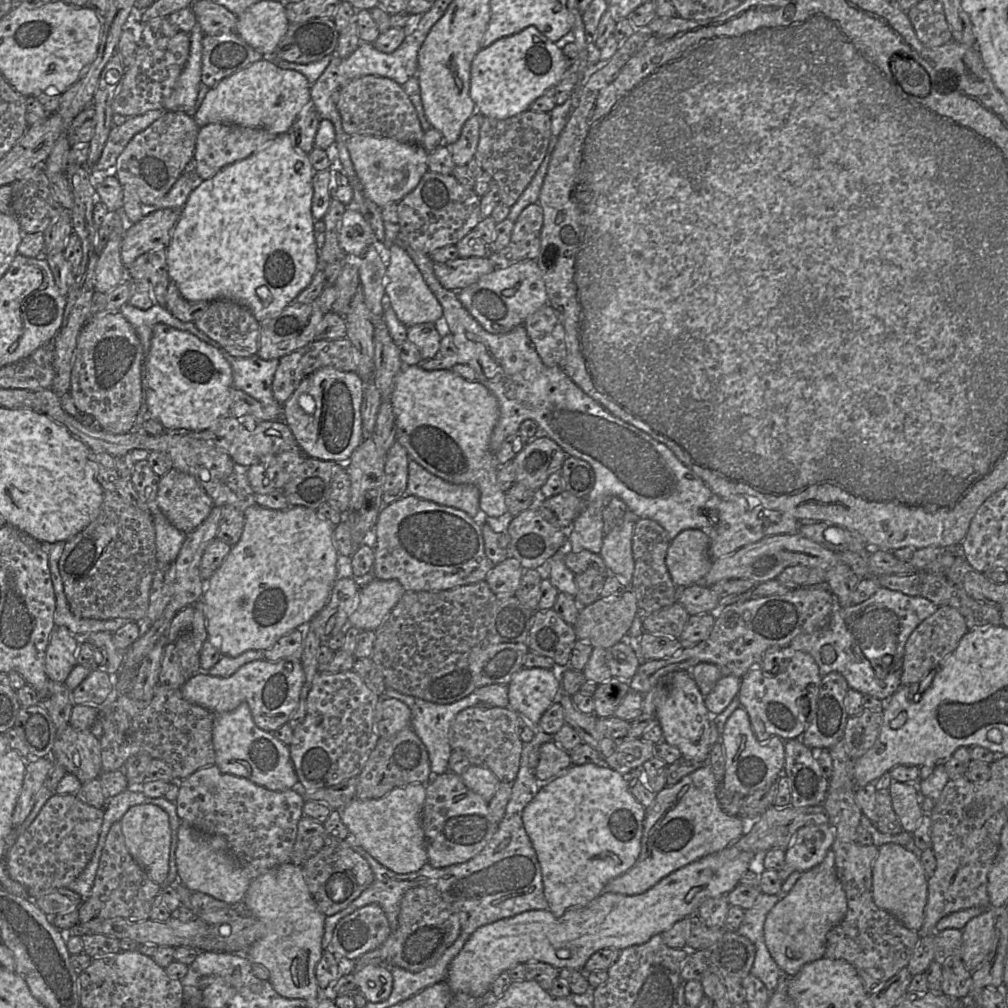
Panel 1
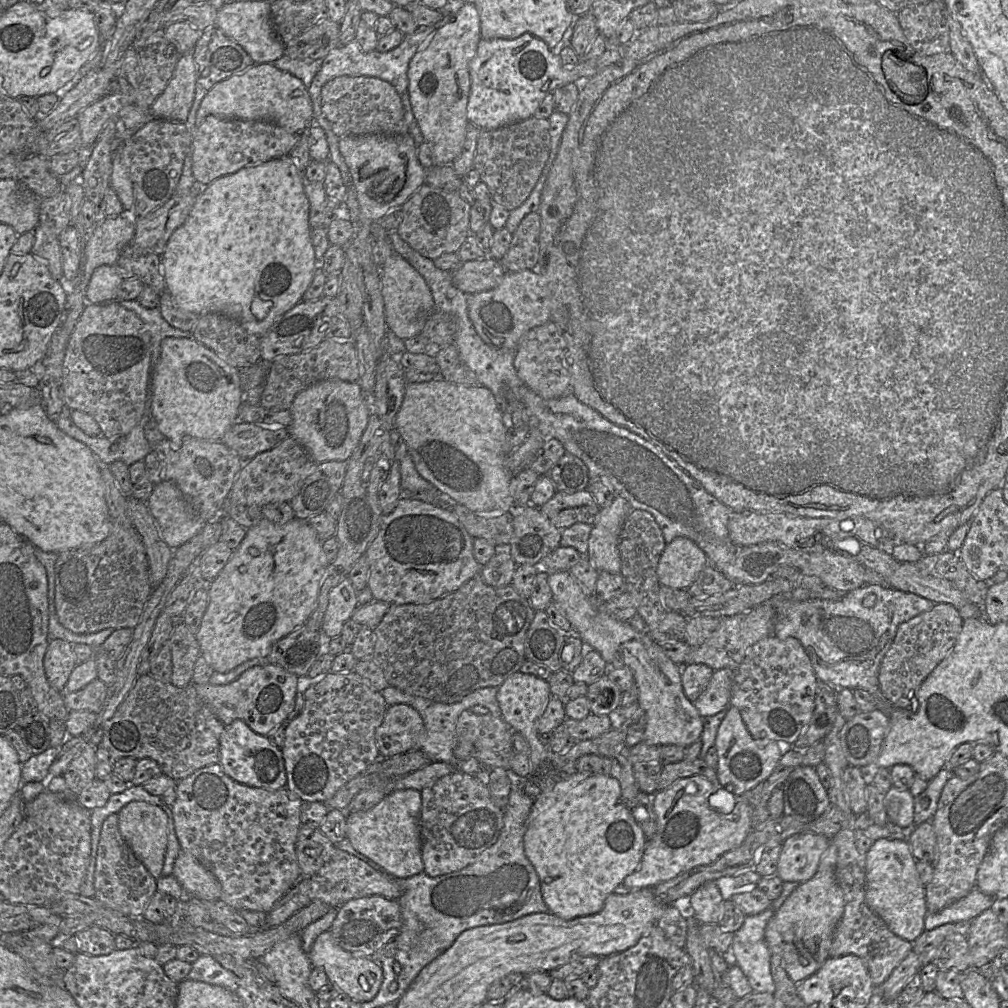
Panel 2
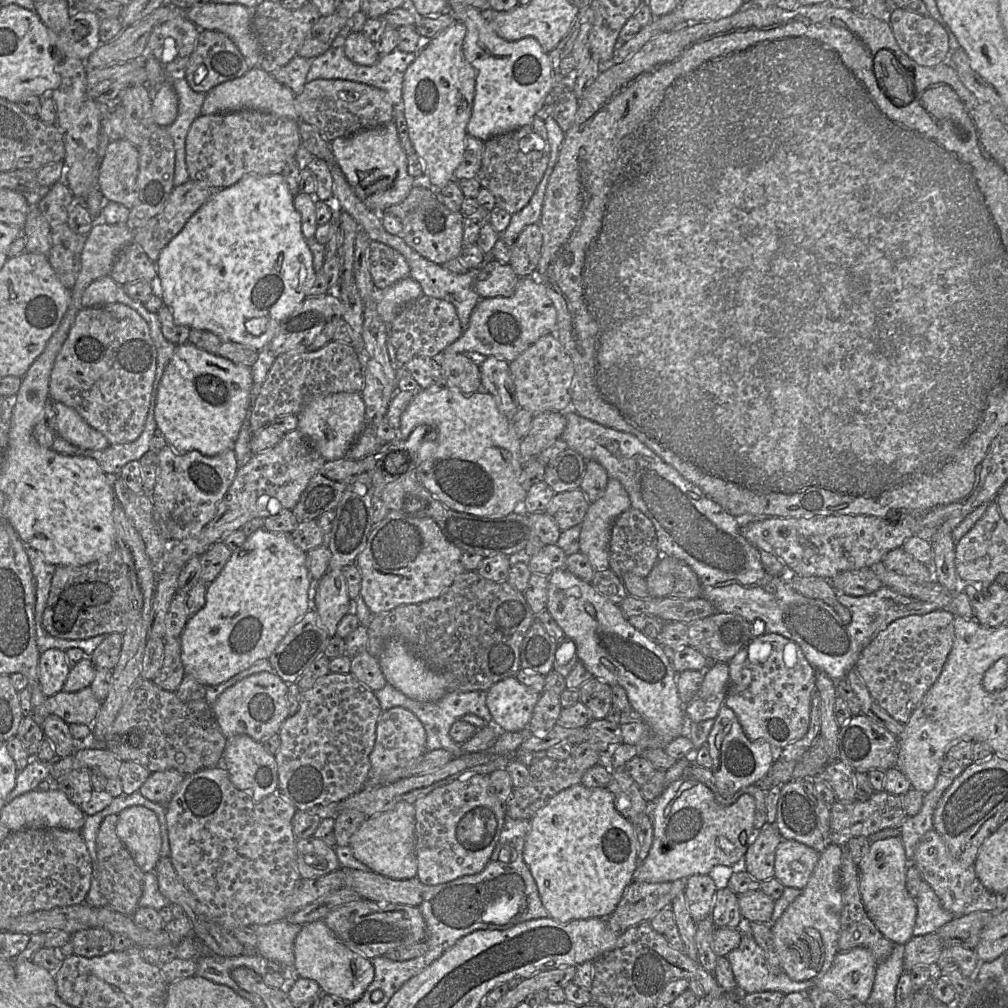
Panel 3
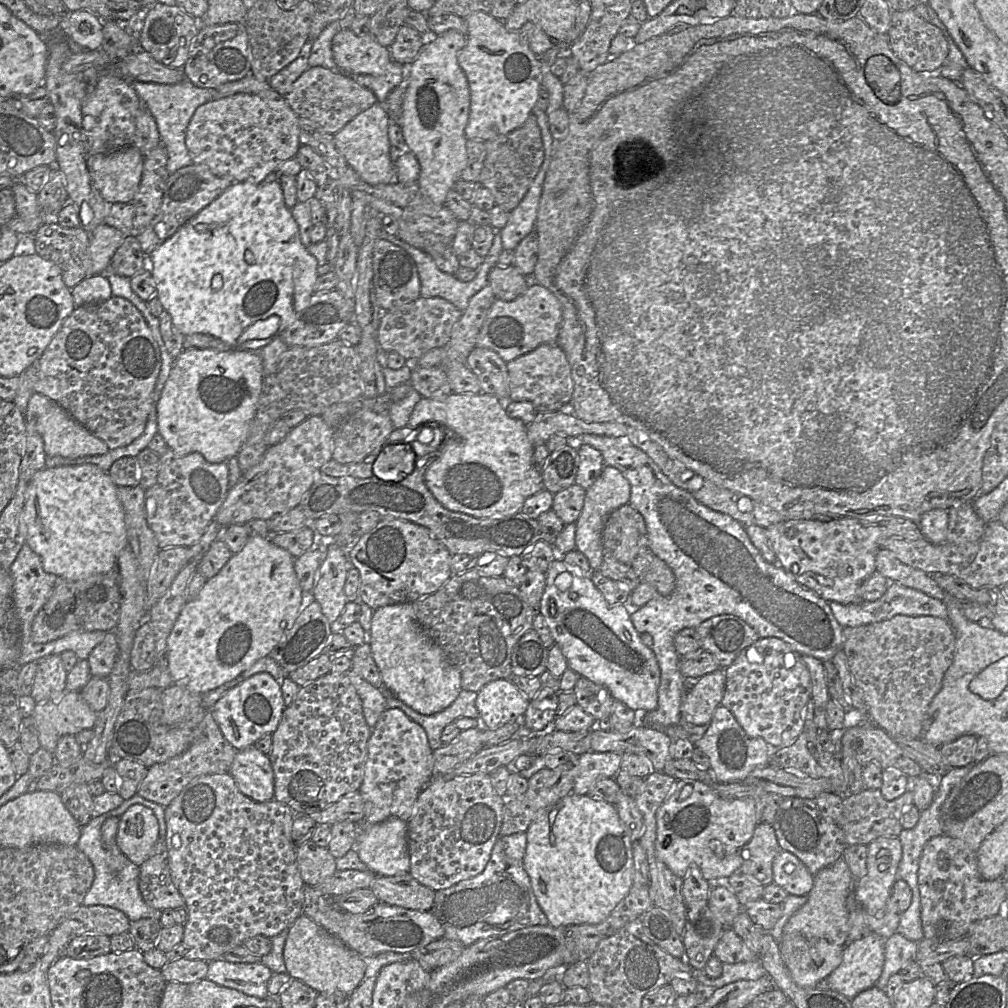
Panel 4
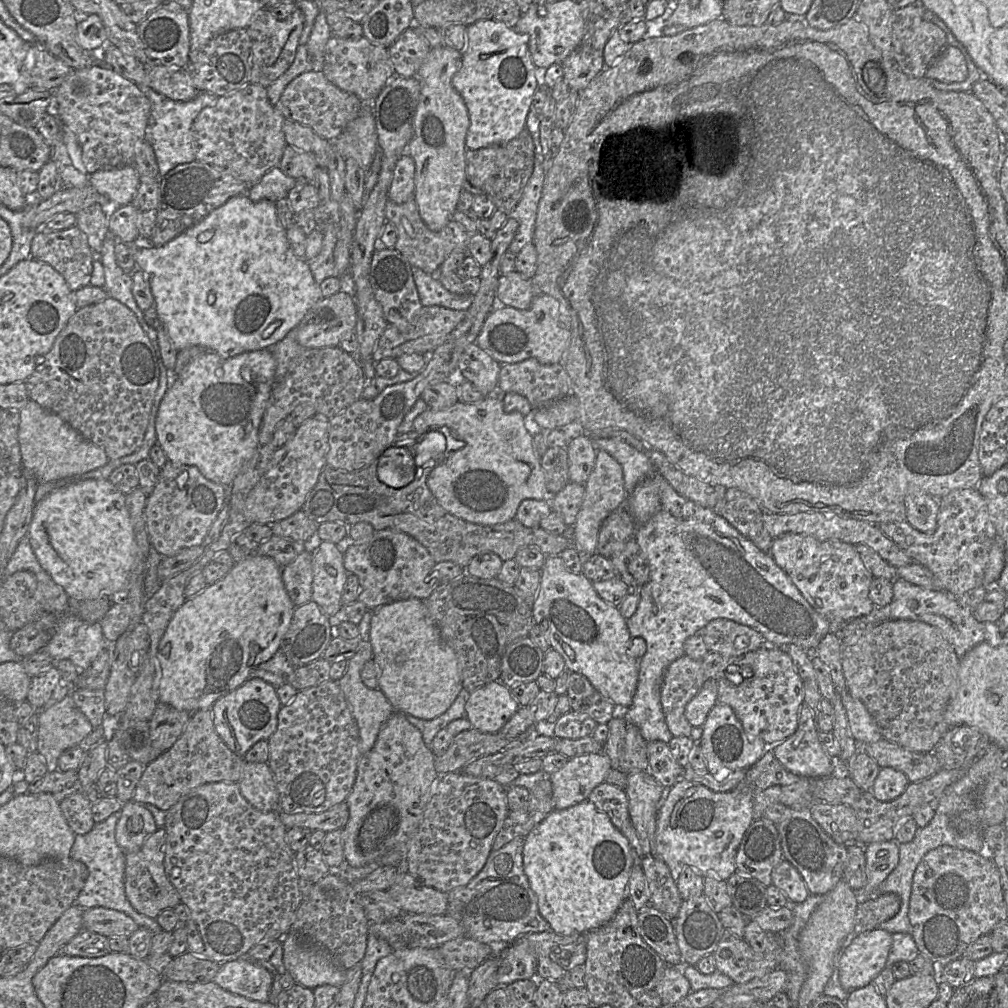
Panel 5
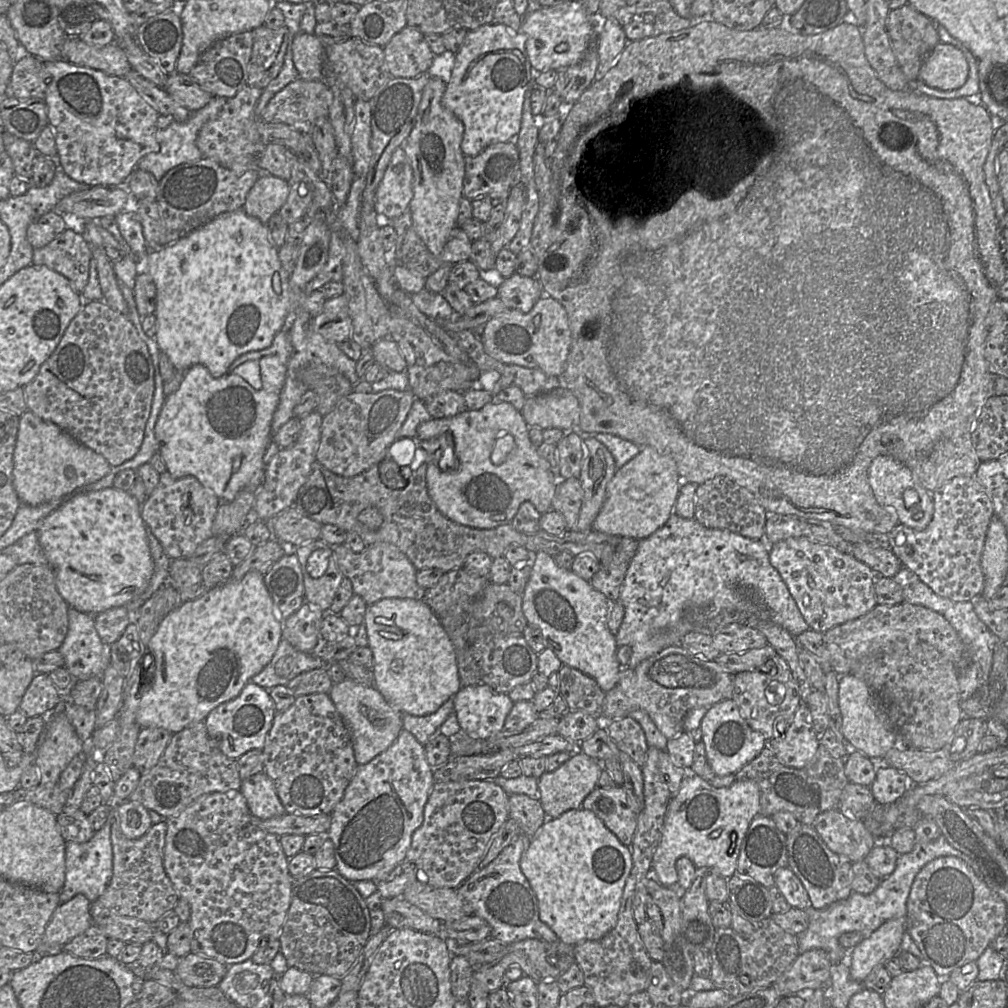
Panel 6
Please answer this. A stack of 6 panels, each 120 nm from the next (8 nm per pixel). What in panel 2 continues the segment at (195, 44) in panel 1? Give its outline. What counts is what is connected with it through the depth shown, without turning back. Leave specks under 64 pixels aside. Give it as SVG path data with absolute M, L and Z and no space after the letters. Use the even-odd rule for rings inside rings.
M193 52L181 55L165 90L151 105L156 118L185 122L196 87L196 64Z

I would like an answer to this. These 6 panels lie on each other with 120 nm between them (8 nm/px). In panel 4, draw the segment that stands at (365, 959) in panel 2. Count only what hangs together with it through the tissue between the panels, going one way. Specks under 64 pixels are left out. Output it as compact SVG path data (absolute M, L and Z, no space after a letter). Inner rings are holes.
M301 914L289 927L283 958L286 972L318 993L348 996L363 979L366 965L363 958L312 919Z

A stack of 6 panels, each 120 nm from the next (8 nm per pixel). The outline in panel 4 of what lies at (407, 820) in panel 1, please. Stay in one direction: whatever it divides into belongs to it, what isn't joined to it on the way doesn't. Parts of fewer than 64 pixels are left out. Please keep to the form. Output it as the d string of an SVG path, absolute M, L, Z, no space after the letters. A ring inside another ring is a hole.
M397 817L360 828L355 844L360 860L379 876L408 873L408 823Z

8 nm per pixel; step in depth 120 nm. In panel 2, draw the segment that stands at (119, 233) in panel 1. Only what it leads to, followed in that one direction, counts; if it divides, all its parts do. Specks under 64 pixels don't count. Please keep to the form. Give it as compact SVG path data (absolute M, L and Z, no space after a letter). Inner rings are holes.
M115 265L97 267L86 288L86 301L91 304L101 304L115 300L122 281Z

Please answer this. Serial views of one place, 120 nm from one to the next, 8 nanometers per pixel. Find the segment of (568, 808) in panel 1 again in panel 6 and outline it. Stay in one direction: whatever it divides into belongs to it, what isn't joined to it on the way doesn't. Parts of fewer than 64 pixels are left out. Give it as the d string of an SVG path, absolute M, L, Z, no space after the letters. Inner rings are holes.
M584 808L566 811L557 818L546 818L536 835L527 840L520 860L521 871L538 902L539 918L568 945L598 940L616 925L626 880L632 869L631 848L623 845L604 822Z

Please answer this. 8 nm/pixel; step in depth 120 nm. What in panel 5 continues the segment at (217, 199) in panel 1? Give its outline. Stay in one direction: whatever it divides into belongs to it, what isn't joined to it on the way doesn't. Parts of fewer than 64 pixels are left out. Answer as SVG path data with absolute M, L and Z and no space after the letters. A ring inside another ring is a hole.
M246 193L231 197L226 203L211 211L198 223L162 246L154 246L150 243L144 243L141 246L141 242L132 243L131 245L135 249L134 259L137 269L142 270L149 278L161 325L165 329L172 346L177 351L190 346L200 346L216 352L222 359L228 359L244 352L270 349L272 345L281 341L289 331L295 329L307 311L319 299L323 298L319 284L313 278L308 261L296 257L292 251L287 240L286 229L277 218L276 204L269 200L253 202ZM275 320L281 321L281 325L269 337L263 338L262 333Z

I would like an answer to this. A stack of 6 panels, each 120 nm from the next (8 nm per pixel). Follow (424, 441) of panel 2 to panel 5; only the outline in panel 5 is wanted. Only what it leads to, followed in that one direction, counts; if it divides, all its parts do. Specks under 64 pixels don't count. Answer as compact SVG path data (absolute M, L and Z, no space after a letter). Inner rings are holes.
M573 394L533 410L529 420L519 412L506 413L501 395L492 395L476 403L458 401L443 410L427 408L413 421L413 430L425 436L429 431L447 427L455 439L464 441L464 447L454 452L445 452L444 457L437 459L438 464L427 476L427 486L438 504L452 515L471 523L490 526L514 519L520 503L525 499L544 500L550 497L540 459L533 447L534 430L572 429L577 419L578 400Z

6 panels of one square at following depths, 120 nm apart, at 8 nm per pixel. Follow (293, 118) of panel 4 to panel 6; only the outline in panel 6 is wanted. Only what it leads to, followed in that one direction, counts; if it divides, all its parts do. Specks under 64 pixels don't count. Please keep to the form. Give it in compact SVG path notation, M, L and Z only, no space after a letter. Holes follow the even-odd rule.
M245 85L234 97L227 98L216 117L206 122L198 132L196 145L203 157L211 158L237 173L259 170L258 163L266 144L258 131L260 118L255 113L255 106L262 92L262 88Z

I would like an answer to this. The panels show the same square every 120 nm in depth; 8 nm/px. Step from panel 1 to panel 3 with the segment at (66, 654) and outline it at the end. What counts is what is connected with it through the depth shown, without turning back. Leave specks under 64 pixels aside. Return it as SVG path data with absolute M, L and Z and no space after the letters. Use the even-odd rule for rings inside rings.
M51 648L40 654L39 682L46 697L63 691L70 669L65 651Z

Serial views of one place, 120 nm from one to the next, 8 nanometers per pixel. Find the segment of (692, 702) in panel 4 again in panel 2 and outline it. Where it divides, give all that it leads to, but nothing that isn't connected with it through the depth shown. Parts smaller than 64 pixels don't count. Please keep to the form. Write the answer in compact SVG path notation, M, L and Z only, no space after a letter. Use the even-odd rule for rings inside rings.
M730 668L713 672L707 687L693 702L702 718L713 716L730 706L734 677L735 670Z

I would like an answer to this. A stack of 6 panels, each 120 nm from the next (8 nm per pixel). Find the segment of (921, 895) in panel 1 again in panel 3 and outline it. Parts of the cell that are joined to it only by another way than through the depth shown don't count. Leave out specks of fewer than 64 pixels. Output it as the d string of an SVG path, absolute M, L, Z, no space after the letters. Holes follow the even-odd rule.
M889 837L871 843L858 867L859 890L869 918L887 939L905 946L913 937L917 904L906 888L908 860L901 838Z

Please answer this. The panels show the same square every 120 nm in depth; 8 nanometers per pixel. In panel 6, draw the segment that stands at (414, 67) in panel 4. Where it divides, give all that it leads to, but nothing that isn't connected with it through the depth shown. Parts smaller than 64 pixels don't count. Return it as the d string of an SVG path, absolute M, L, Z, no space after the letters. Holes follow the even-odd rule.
M430 78L422 92L422 99L418 106L415 125L401 146L413 170L413 197L409 203L413 226L428 250L434 255L442 252L451 230L456 226L459 202L463 197L462 190L465 174L465 156L460 147L464 133L464 125L441 103L446 86L447 83L440 78Z

